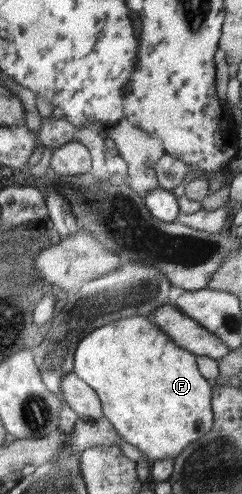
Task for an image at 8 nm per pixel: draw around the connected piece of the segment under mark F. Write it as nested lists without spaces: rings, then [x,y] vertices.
[[[124,316],[84,336],[75,350],[73,374],[97,393],[103,417],[109,421],[113,430],[118,432],[118,436],[134,448],[138,448],[149,462],[175,458],[188,444],[196,442],[198,438],[212,431],[213,383],[200,374],[196,355],[176,346],[174,340],[168,334],[164,334],[154,322],[148,320],[147,316]]]

